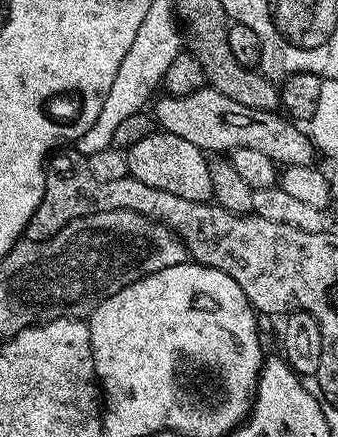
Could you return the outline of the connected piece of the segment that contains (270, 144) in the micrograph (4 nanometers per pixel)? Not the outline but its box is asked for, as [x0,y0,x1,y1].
[152,86,316,166]

